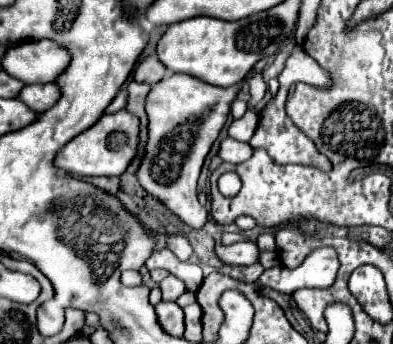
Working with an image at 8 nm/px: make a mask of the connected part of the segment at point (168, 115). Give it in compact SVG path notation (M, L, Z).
M171 74L165 80L151 86L149 100L145 102L147 116L149 116L149 144L147 144L143 164L137 172L137 178L139 178L141 186L151 196L159 198L171 212L175 212L191 228L203 228L207 222L207 210L203 206L199 208L197 192L195 192L197 178L199 178L201 166L203 166L213 142L217 140L219 132L223 130L223 126L229 118L229 106L239 96L243 84L245 84L245 80L229 86L229 88L219 88L219 86L211 86L211 84L207 84L195 76L189 76L189 74Z

